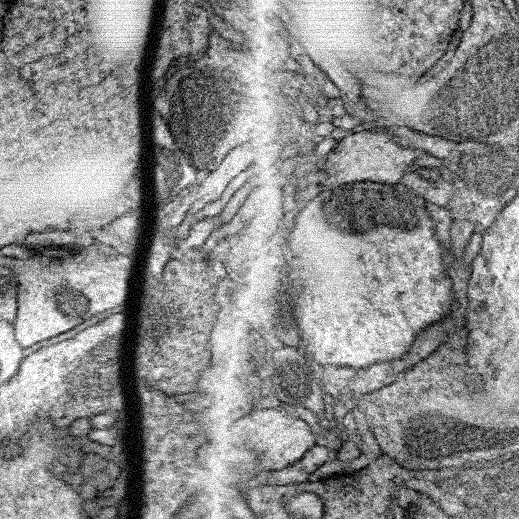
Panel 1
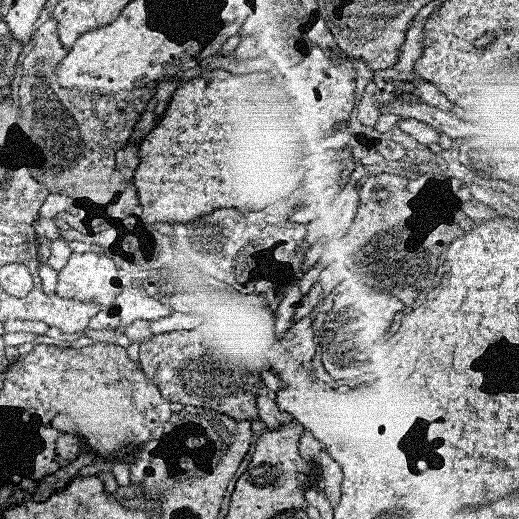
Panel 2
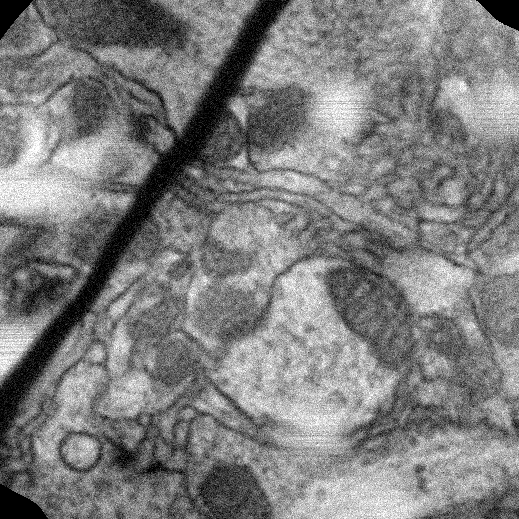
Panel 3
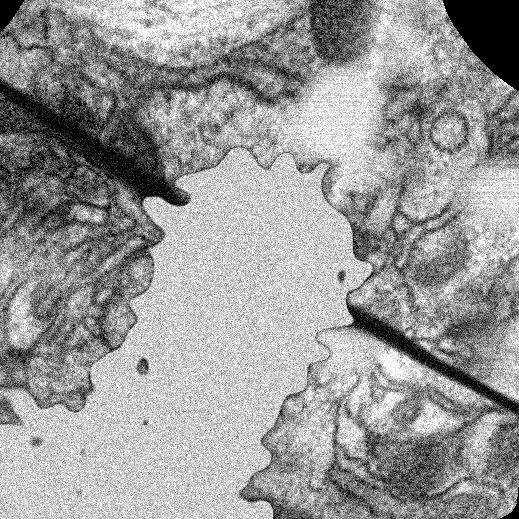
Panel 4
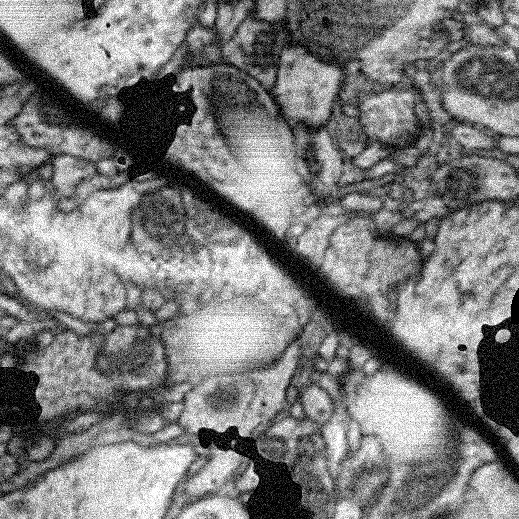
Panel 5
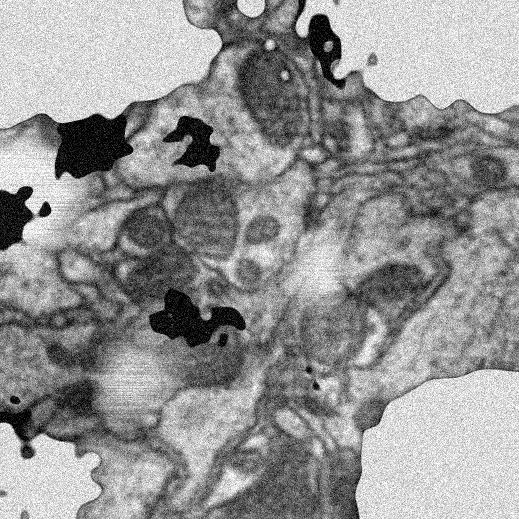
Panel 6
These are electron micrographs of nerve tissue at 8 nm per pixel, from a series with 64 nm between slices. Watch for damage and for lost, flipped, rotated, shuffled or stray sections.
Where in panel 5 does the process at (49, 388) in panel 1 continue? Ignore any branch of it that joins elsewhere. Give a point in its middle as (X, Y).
(223, 409)

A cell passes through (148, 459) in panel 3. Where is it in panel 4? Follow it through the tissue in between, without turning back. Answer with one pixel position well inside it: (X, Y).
(408, 100)

